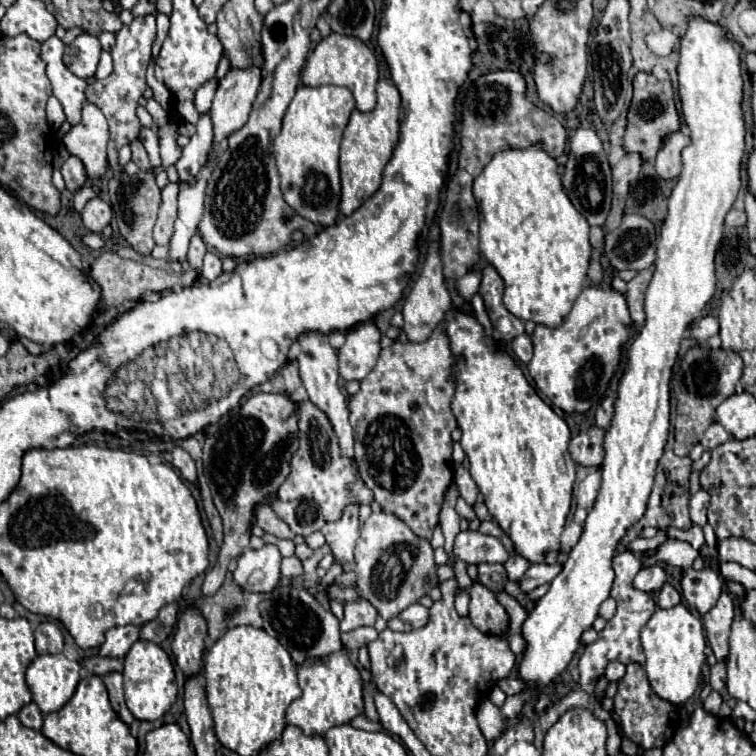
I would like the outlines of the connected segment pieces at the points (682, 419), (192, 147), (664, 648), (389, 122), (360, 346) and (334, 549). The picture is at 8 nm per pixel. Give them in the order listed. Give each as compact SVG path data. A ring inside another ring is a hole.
M695 346L683 356L679 364L679 372L673 378L675 384L673 390L677 396L677 418L675 418L677 456L687 456L689 450L695 444L699 444L705 430L715 422L717 406L735 392L735 384L739 382L741 372L743 372L743 360L735 352L727 352L727 350L709 352L709 348Z
M203 114L197 122L197 132L191 136L191 142L183 148L181 158L175 168L179 172L179 184L195 184L195 176L201 172L203 164L207 164L207 156L213 142L213 128L209 114Z
M677 604L669 610L659 608L641 630L641 644L647 658L645 672L653 692L675 706L683 706L695 694L699 686L699 674L705 664L705 634L701 620L683 604Z
M389 82L377 84L377 106L371 112L353 110L351 120L343 132L341 142L341 214L355 212L369 196L373 196L381 184L381 174L385 164L389 162L395 144L399 142L399 106L401 96L399 90Z
M363 322L347 332L347 340L339 350L339 376L345 382L363 380L375 366L381 346L379 330L373 322Z
M347 504L347 510L339 518L339 522L329 522L325 524L325 530L321 530L327 544L331 546L331 554L335 562L343 568L349 570L353 564L353 552L355 544L359 540L359 504Z

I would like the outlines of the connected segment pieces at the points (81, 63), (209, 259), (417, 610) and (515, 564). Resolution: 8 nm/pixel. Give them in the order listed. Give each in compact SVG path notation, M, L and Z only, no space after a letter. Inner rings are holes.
M81 34L69 46L65 46L63 62L75 76L87 80L97 70L99 54L101 54L99 40L95 36Z
M207 252L205 256L205 264L203 264L203 270L201 270L201 276L207 278L207 280L215 280L219 274L221 274L221 258L213 252Z
M411 604L409 608L405 608L399 616L395 616L393 620L387 622L387 626L391 630L401 630L401 632L407 632L407 630L415 630L415 628L421 628L429 622L429 610L423 606L423 604Z
M511 554L509 560L505 562L505 570L507 570L507 576L511 582L517 582L525 574L527 568L529 568L529 562L517 554Z

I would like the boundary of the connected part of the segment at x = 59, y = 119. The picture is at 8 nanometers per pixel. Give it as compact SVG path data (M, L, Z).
M55 96L49 98L47 102L47 122L53 126L53 128L59 128L63 122L65 122L65 114L63 114L63 108L59 104L59 100Z

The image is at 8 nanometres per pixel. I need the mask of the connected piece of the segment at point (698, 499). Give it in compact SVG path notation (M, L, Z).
M699 490L697 494L691 496L689 512L691 512L691 522L695 526L705 526L707 524L707 504L709 504L709 494L705 490Z

